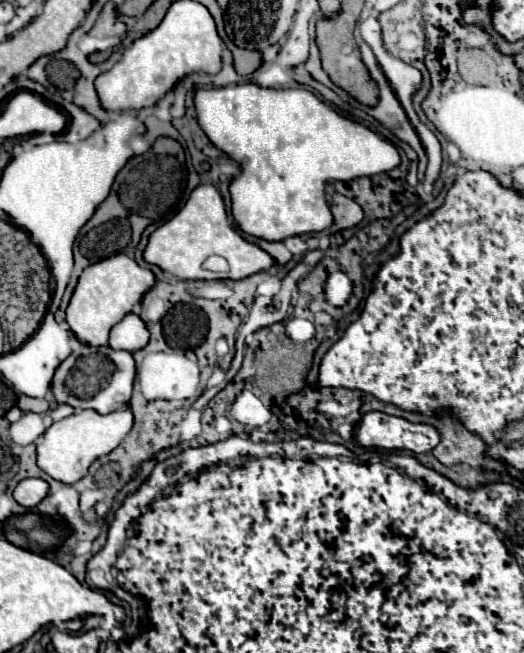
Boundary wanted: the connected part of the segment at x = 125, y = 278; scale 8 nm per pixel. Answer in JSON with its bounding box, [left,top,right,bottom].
[67,253,155,347]

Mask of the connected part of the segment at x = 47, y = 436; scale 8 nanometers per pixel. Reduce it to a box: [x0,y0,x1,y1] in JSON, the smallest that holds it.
[37,409,133,483]

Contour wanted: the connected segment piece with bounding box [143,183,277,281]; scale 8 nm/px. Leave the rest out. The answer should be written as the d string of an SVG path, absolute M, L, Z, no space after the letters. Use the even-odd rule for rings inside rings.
M199 185L197 189L193 189L193 195L189 197L187 205L165 225L161 225L159 229L155 229L149 237L149 243L145 247L143 253L147 263L153 263L157 267L161 267L163 271L173 273L177 279L201 279L201 281L209 281L209 279L245 279L253 273L261 273L261 271L269 271L273 267L277 267L277 261L263 249L259 249L257 245L245 241L227 221L225 215L225 205L223 205L223 197L217 191L215 185ZM209 255L221 255L229 261L229 271L227 273L211 273L211 271L203 271L201 263L209 257Z

